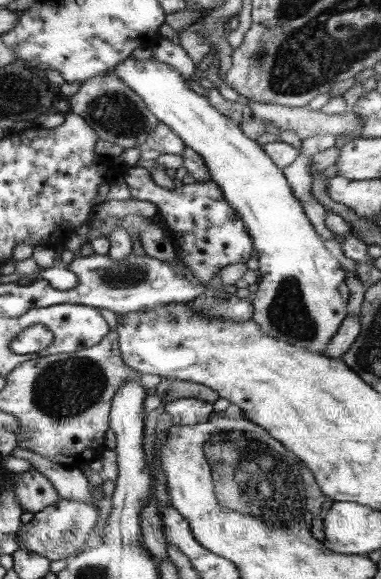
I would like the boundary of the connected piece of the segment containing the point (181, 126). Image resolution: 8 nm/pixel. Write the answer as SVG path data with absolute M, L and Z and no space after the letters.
M129 57L119 62L112 72L143 99L158 121L170 127L187 147L194 149L204 159L210 179L215 185L219 185L223 198L237 212L251 234L261 273L257 283L259 287L251 298L254 307L252 320L256 321L268 336L323 354L332 337L338 332L341 322L348 316L347 302L350 293L345 284L345 270L325 248L324 239L319 237L314 225L311 225L283 170L264 152L257 140L247 138L239 124L217 111L205 96L193 91L181 73L177 73L170 65L154 58L149 61L137 61Z

